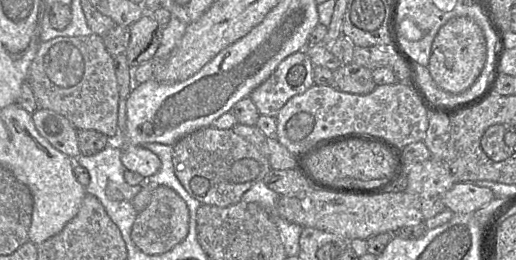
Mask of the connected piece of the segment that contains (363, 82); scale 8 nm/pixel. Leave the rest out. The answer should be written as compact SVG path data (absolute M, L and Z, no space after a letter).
M354 62L333 70L332 87L341 92L366 95L376 86L372 70Z

